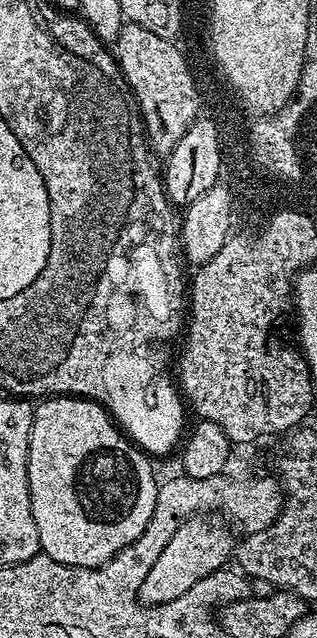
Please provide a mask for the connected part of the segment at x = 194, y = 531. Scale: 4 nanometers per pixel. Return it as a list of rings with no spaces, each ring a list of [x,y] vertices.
[[[193,517],[185,519],[171,537],[166,541],[166,549],[154,561],[150,573],[146,573],[146,581],[142,581],[139,602],[146,607],[158,607],[182,597],[198,581],[208,575],[217,574],[224,562],[231,560],[234,555],[234,539],[228,536],[224,527],[212,527],[208,517]]]

